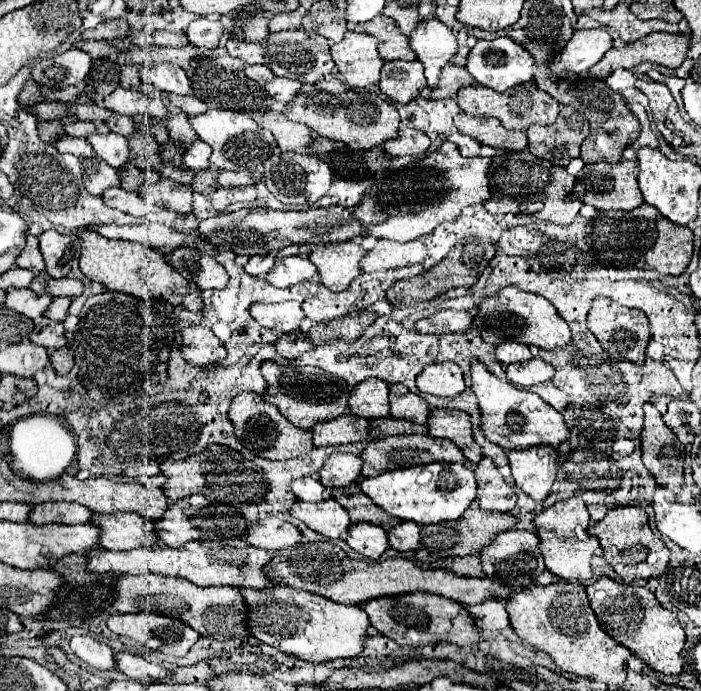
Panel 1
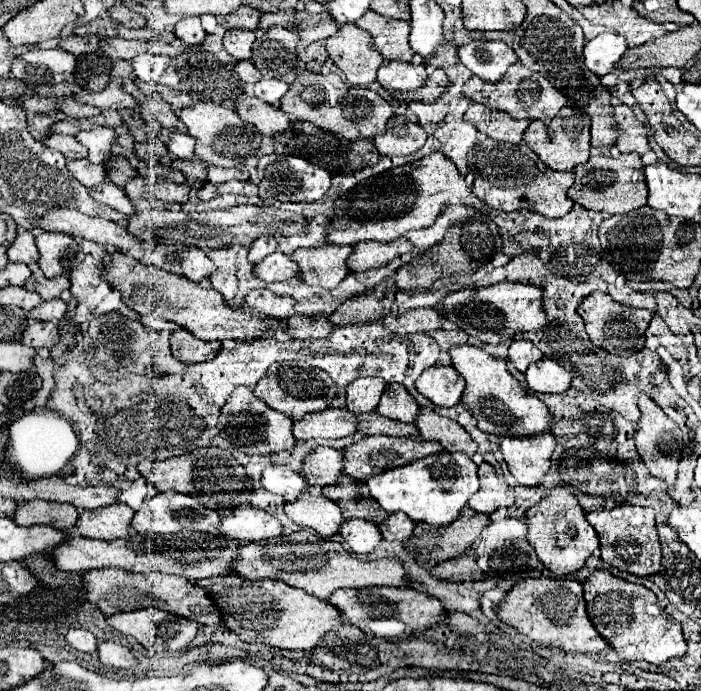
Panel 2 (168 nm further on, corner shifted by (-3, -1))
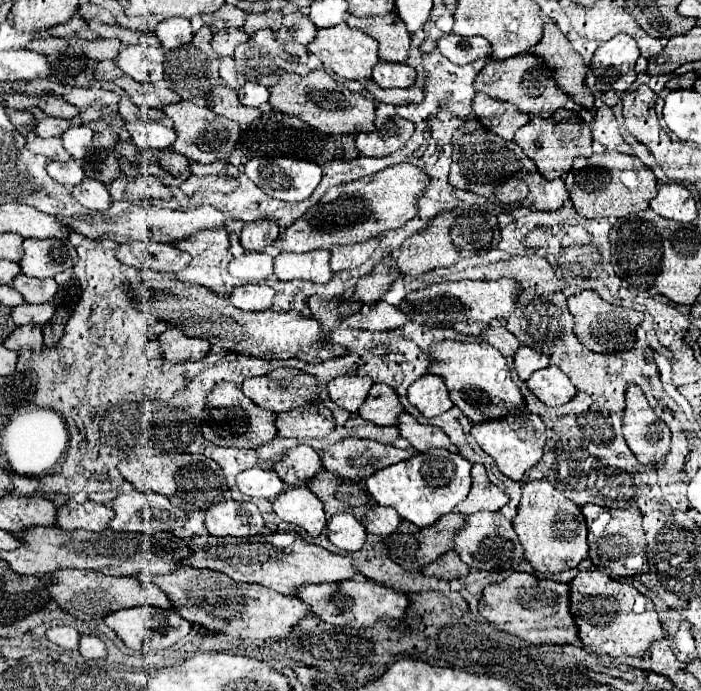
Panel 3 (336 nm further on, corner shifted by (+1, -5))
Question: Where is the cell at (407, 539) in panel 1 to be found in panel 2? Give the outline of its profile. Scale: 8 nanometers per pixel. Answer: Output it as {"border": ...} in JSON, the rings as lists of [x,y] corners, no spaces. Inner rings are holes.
{"border":[[[393,512],[387,514],[387,518],[379,524],[383,540],[397,540],[405,542],[413,534],[415,522],[411,522],[409,516],[403,516],[403,512]]]}

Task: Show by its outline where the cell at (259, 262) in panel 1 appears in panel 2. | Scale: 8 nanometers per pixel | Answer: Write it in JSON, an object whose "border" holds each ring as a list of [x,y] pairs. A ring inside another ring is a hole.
{"border":[[[261,236],[249,248],[249,262],[251,264],[257,264],[259,260],[263,260],[267,254],[271,254],[275,250],[277,250],[277,240],[271,238],[271,236],[267,236],[267,238]]]}

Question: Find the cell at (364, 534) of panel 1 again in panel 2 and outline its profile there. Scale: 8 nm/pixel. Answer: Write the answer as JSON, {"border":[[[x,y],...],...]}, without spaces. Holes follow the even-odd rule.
{"border":[[[349,518],[341,524],[341,536],[349,544],[351,552],[355,554],[371,554],[377,542],[381,542],[381,532],[375,524],[361,520],[361,518]]]}

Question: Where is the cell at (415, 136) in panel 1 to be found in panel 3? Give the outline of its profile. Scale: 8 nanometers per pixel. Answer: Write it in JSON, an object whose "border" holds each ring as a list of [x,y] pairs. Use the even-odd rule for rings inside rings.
{"border":[[[377,116],[375,130],[367,134],[357,134],[355,144],[361,154],[381,158],[401,150],[405,142],[413,136],[413,132],[415,132],[415,124],[401,116],[389,116],[389,118]]]}

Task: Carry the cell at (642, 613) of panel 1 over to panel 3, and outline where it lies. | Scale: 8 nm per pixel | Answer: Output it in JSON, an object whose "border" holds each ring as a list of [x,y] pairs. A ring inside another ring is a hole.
{"border":[[[587,570],[579,572],[571,582],[571,614],[575,618],[575,624],[579,628],[579,638],[585,644],[589,652],[595,652],[599,656],[645,656],[653,642],[659,642],[665,638],[665,630],[659,622],[657,610],[651,602],[651,598],[643,596],[635,586],[627,582],[617,582],[607,576],[603,570]]]}

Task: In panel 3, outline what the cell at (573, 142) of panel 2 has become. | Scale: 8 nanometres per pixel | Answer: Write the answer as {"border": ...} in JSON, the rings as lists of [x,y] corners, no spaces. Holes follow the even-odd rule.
{"border":[[[559,108],[549,118],[531,118],[523,128],[519,128],[515,132],[513,140],[535,162],[537,170],[547,180],[555,180],[555,178],[567,174],[571,170],[571,164],[575,158],[591,156],[591,130],[589,130],[587,122],[577,118],[577,114],[567,108]]]}

